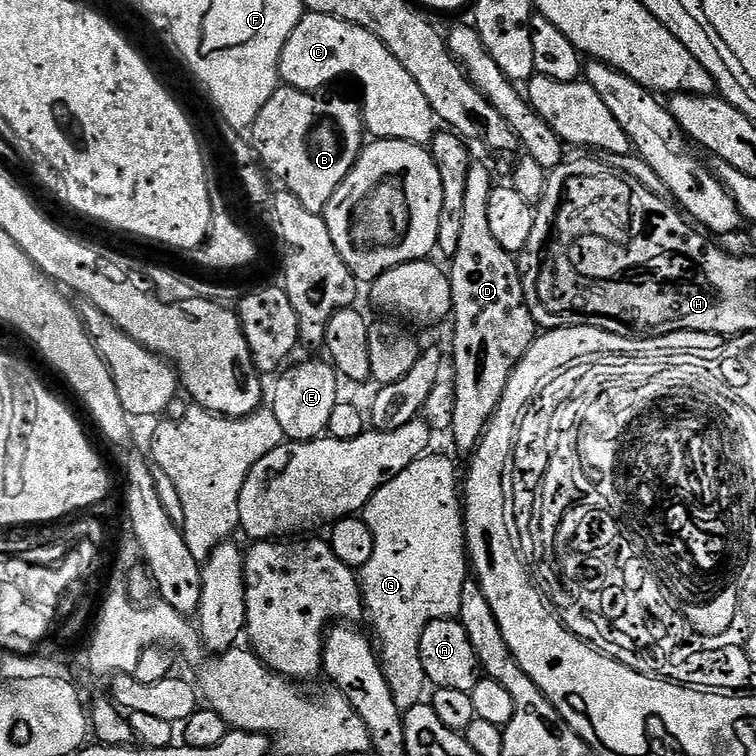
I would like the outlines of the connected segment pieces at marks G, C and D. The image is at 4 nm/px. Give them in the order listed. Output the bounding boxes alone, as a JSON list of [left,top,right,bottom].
[[359,455,470,710],[280,12,438,145],[450,163,538,454]]

